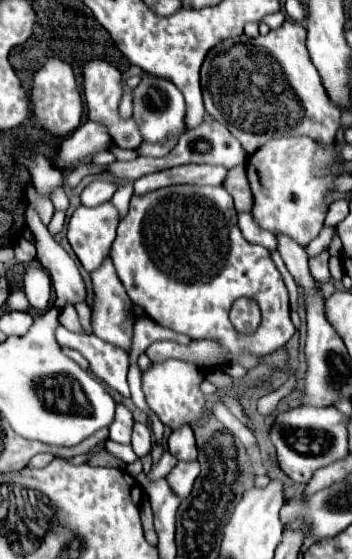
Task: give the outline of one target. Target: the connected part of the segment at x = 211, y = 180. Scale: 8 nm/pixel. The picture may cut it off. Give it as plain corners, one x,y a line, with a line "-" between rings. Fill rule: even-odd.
180,165
166,171
150,173
134,183
134,193
148,193
168,185
222,185
230,169
222,165

